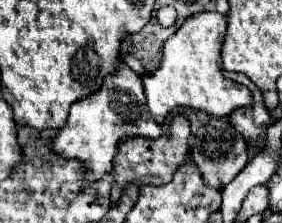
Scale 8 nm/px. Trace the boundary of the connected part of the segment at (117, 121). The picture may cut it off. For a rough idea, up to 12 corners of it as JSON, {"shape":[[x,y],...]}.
{"shape":[[125,63],[71,105],[53,153],[93,183],[121,139],[157,139],[141,77]]}

